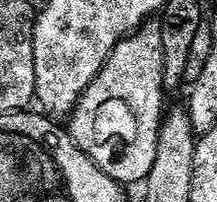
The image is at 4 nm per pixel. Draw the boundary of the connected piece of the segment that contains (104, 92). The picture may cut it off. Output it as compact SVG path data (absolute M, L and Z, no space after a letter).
M150 22L118 44L69 117L75 146L90 155L93 167L123 186L141 185L156 162L158 131L164 119L163 68L162 29Z

